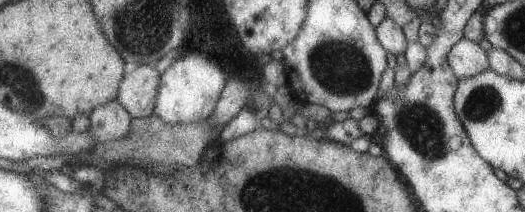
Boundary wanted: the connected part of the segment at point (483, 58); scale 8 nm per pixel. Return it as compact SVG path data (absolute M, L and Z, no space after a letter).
M463 37L448 52L448 61L459 80L473 78L489 70L489 54L477 42Z

